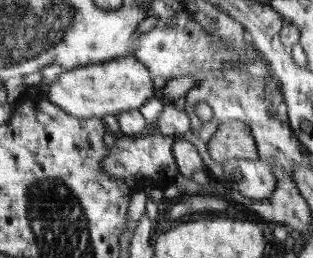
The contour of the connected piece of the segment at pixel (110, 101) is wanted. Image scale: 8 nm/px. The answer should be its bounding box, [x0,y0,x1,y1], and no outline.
[37,55,158,120]

